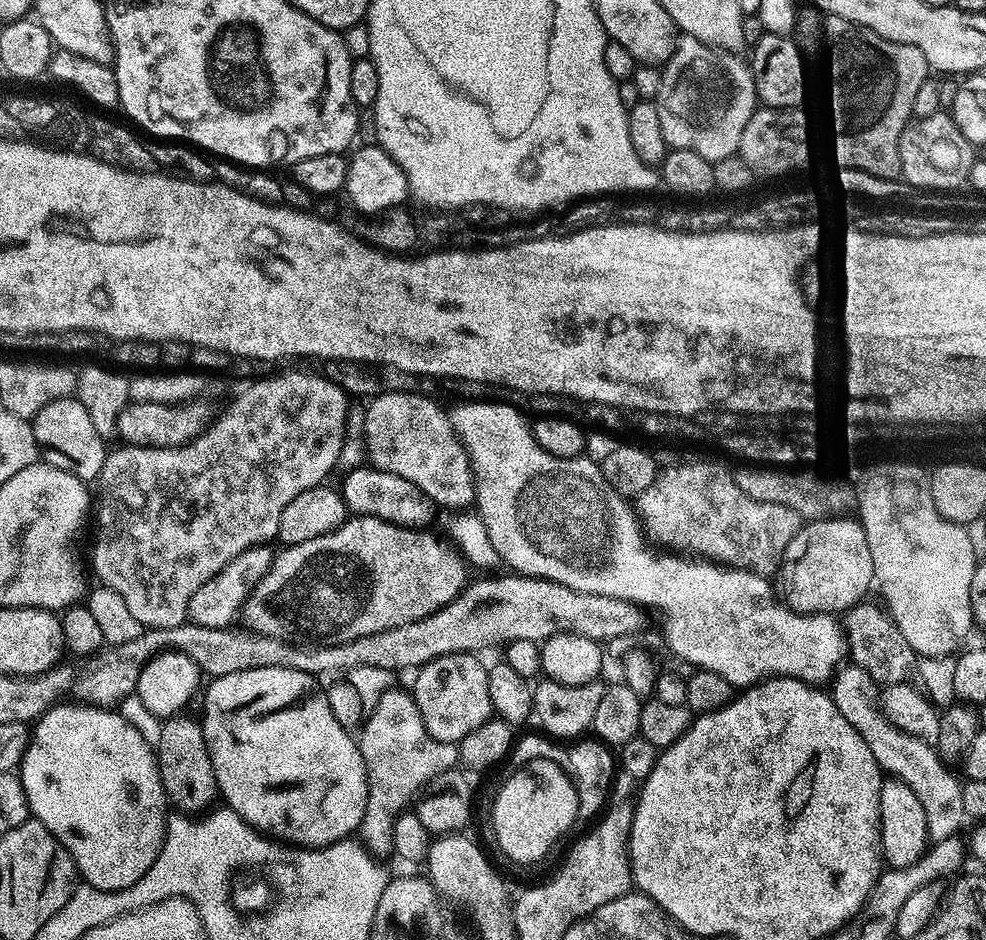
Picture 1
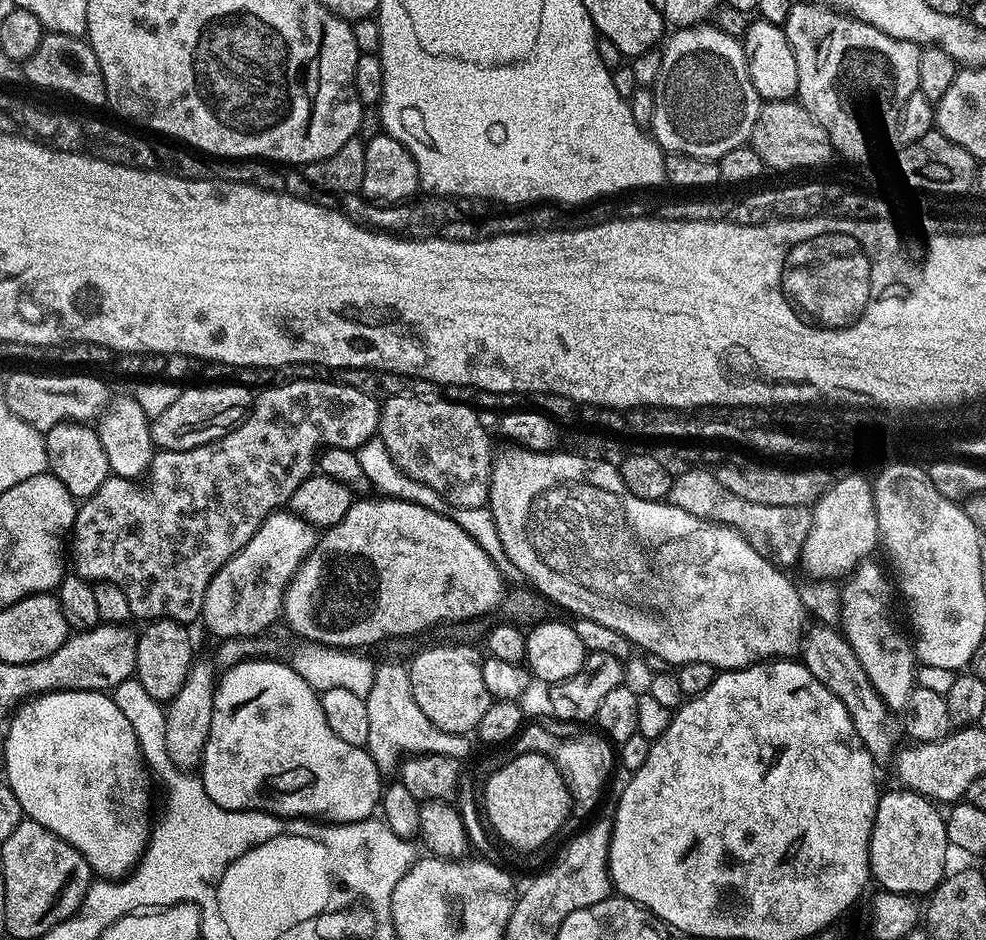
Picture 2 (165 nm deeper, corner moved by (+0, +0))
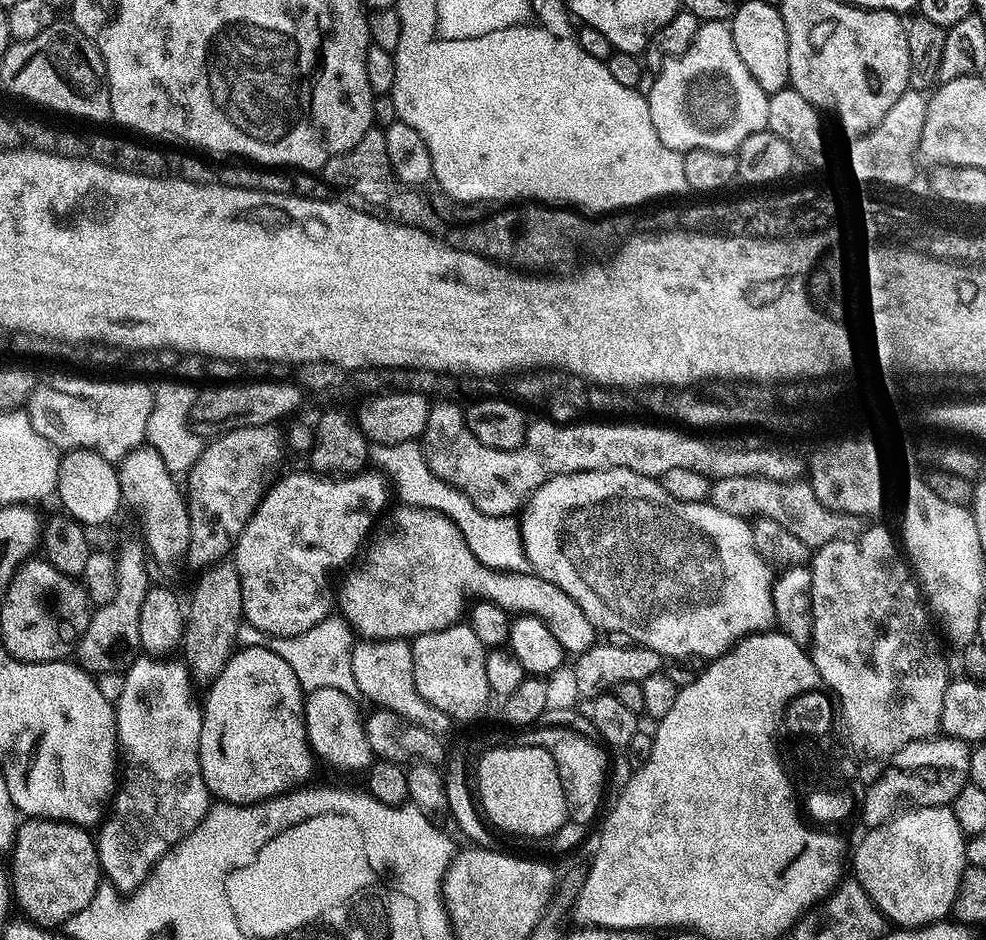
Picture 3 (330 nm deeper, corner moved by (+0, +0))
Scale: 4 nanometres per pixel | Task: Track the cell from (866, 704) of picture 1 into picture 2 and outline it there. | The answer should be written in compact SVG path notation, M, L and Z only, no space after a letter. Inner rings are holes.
M816 622L813 625L812 629L809 627L803 633L798 653L799 659L808 667L810 674L814 674L814 678L818 678L818 682L822 682L822 686L826 686L826 690L830 690L830 694L834 694L844 703L850 718L854 722L854 730L858 730L858 738L862 738L862 742L867 746L872 759L877 762L891 761L894 756L894 747L892 748L892 732L888 729L888 718L886 716L888 710L884 701L876 693L872 683L866 678L866 672L862 670L862 666L843 635L831 624Z

